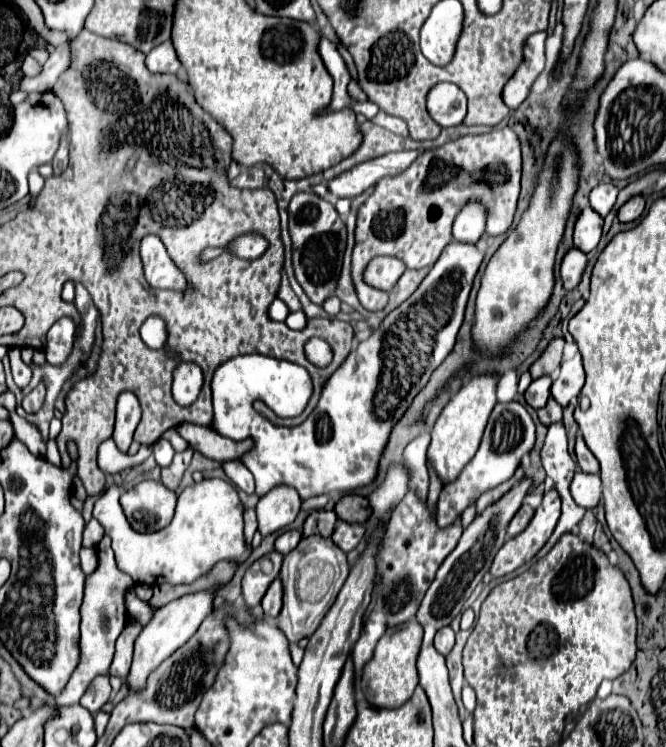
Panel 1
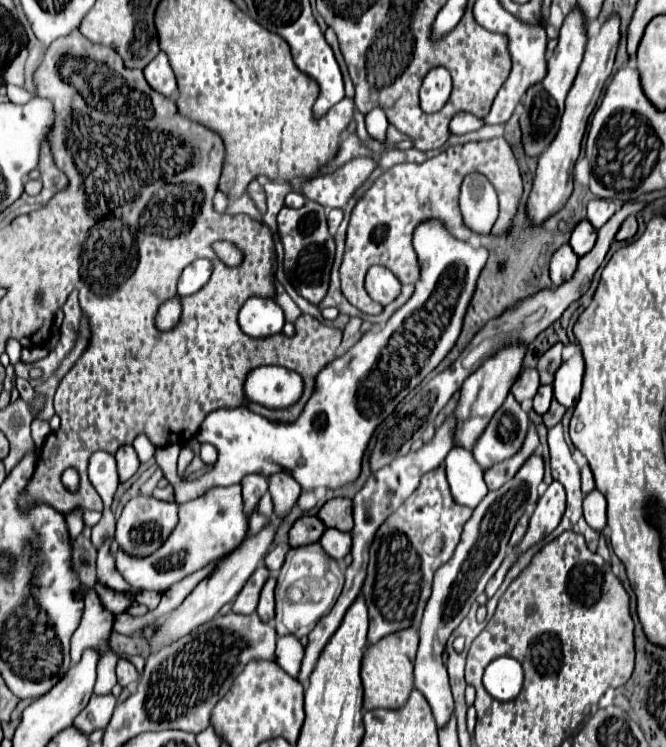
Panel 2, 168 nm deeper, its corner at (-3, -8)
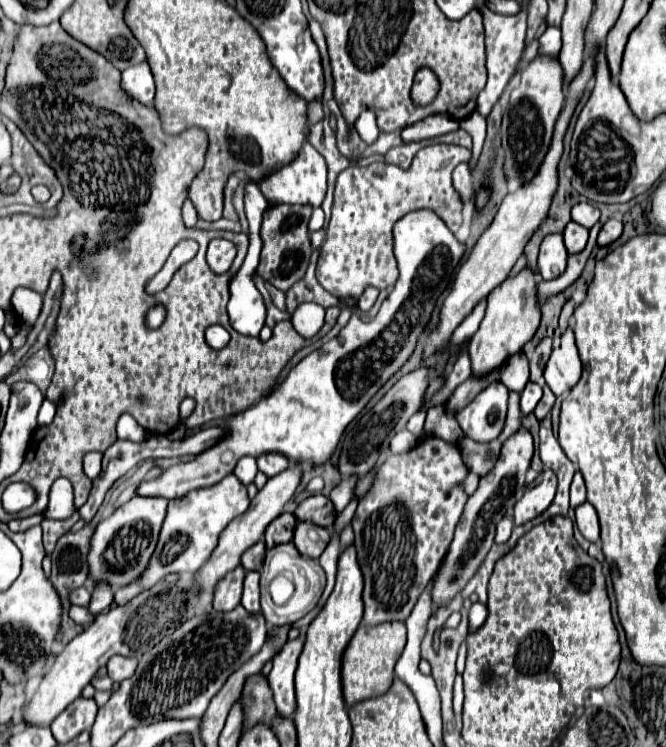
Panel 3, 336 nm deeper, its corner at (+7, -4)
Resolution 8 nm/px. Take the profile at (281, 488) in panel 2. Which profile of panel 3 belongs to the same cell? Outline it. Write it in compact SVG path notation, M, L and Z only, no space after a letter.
M263 453L261 457L257 457L257 465L259 471L263 471L267 477L273 477L279 471L285 471L289 467L289 459L279 453Z

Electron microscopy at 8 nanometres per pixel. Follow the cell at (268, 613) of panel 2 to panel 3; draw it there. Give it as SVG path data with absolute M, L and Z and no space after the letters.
M249 571L249 573L245 575L241 605L243 605L249 613L261 611L261 607L259 607L259 573L255 573L255 571Z

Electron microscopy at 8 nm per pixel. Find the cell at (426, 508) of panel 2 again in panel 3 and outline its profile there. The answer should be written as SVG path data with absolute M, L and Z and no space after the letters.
M427 437L407 453L389 455L387 461L379 467L371 489L365 493L365 497L359 499L353 517L355 547L365 577L365 589L363 589L365 625L379 625L385 621L405 621L409 617L417 597L421 595L429 579L435 575L441 557L447 553L451 545L453 531L467 503L467 493L463 491L463 481L467 473L469 471L461 459L459 445L447 443L439 437Z

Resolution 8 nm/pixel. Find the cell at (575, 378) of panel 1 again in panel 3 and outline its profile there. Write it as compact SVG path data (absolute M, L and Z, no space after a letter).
M567 327L567 331L561 335L561 345L553 349L551 359L547 361L545 381L555 395L563 395L571 391L573 385L577 385L579 377L581 377L581 361L573 339L573 329Z

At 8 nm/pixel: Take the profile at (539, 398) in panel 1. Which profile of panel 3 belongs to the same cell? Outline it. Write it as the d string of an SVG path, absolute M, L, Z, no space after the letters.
M527 383L525 389L521 391L521 401L519 401L521 413L529 415L535 409L535 405L539 403L539 399L541 399L541 387L537 383Z

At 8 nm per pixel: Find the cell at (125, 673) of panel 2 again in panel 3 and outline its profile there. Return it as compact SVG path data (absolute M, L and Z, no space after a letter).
M113 655L107 663L107 673L115 683L121 683L125 679L129 679L137 669L137 659L133 657L117 657Z

